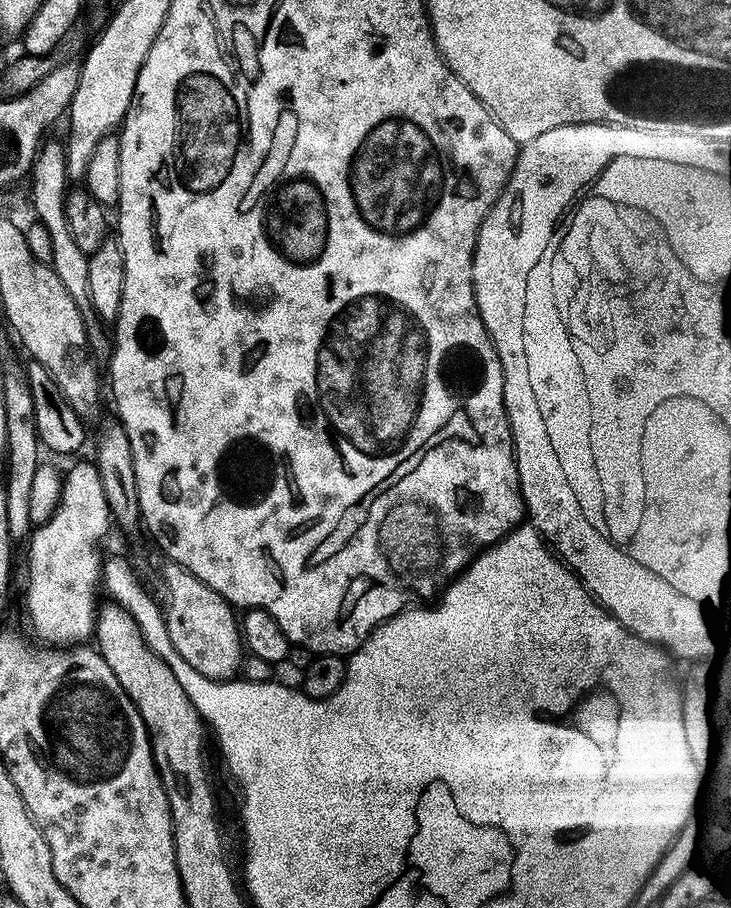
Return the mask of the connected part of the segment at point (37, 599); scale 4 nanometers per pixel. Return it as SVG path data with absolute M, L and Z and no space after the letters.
M95 463L76 464L69 472L65 471L60 486L60 504L54 510L54 514L45 524L39 525L27 537L28 544L28 569L24 572L24 608L28 611L28 620L32 623L32 632L37 636L39 643L44 646L80 646L93 639L96 631L96 613L98 611L98 599L96 591L102 588L102 555L100 556L100 539L108 532L108 524L113 523L112 512L106 502L106 490L102 490L102 478L98 474Z

